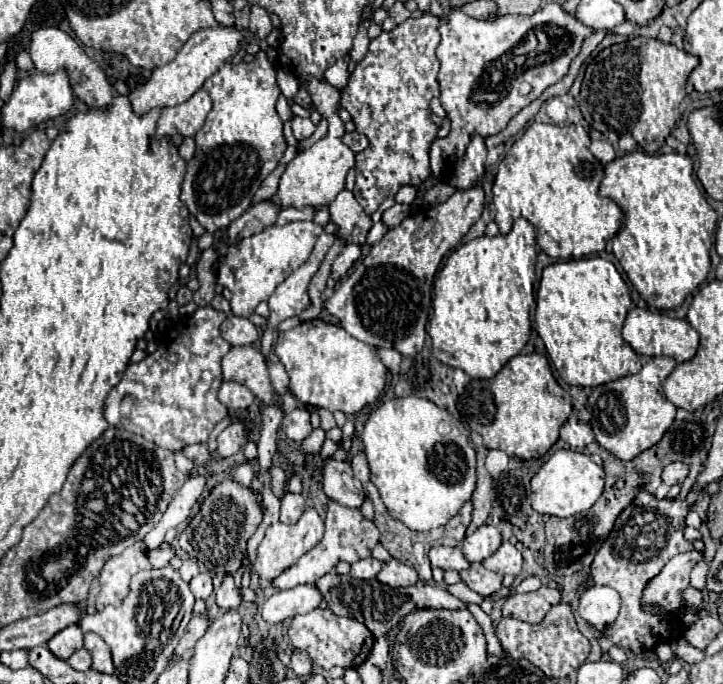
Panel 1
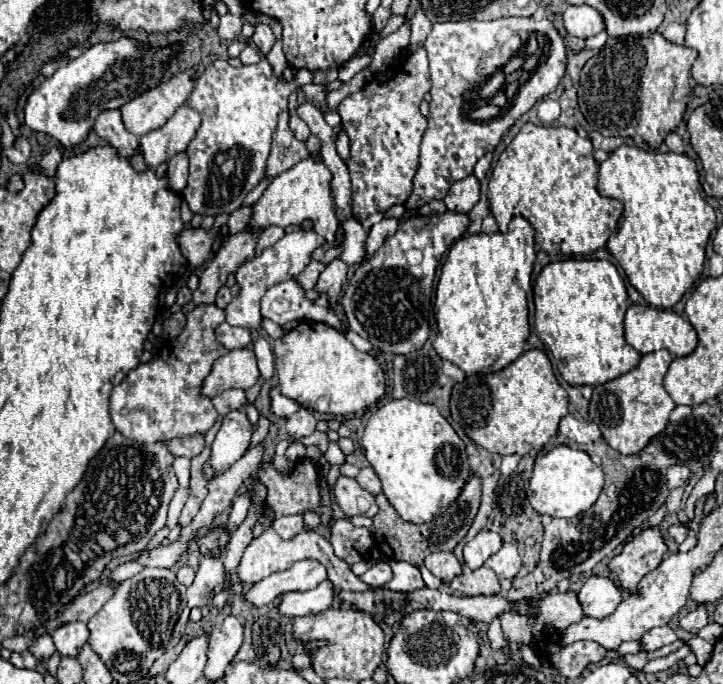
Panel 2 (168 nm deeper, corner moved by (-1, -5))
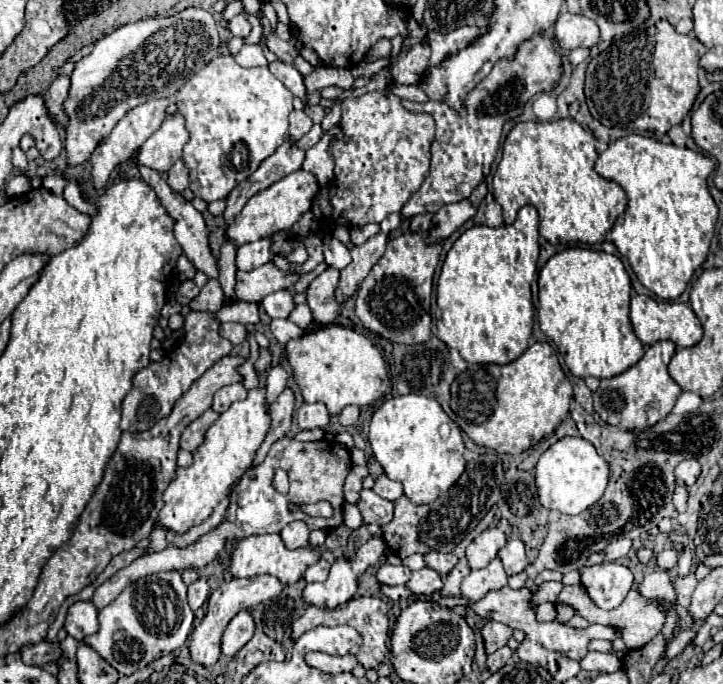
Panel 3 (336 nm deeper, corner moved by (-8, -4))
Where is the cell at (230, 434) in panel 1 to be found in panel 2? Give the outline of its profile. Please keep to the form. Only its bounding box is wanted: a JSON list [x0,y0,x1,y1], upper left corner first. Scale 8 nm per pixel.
[209,411,251,473]

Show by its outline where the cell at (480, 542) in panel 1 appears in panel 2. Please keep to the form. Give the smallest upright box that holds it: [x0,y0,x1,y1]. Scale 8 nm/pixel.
[463,529,501,569]

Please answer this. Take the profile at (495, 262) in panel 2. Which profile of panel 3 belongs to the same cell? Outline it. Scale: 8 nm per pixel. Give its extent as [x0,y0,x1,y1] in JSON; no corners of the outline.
[436,206,540,364]

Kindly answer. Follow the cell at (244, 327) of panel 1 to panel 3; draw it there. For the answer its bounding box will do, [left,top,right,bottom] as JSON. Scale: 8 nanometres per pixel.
[220,322,246,344]

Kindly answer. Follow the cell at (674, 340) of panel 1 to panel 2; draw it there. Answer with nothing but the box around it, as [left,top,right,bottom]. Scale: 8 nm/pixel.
[625,305,699,357]

